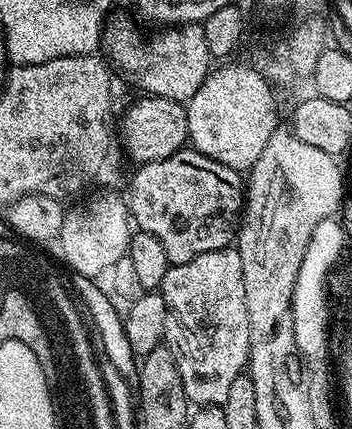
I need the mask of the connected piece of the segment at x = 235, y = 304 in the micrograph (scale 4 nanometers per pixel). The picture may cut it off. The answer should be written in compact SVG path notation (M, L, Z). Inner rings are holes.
M229 245L202 253L194 261L173 263L162 277L158 292L165 299L166 321L163 342L174 352L178 373L184 382L189 404L219 407L226 401L231 383L245 374L250 353L250 317L246 313L246 281L242 281L239 246Z

